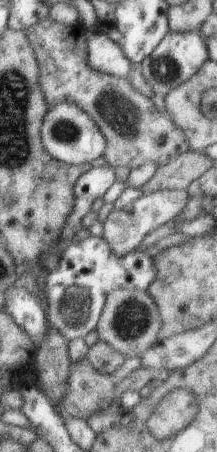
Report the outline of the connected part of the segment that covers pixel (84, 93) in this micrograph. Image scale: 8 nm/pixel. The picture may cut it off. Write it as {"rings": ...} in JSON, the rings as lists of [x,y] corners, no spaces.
{"rings":[[[47,17],[30,26],[26,37],[34,48],[40,68],[40,85],[48,108],[61,100],[75,100],[93,118],[106,140],[104,158],[115,168],[164,165],[189,149],[185,132],[173,130],[169,115],[153,105],[122,74],[95,72],[87,65],[87,28],[60,24]]]}

